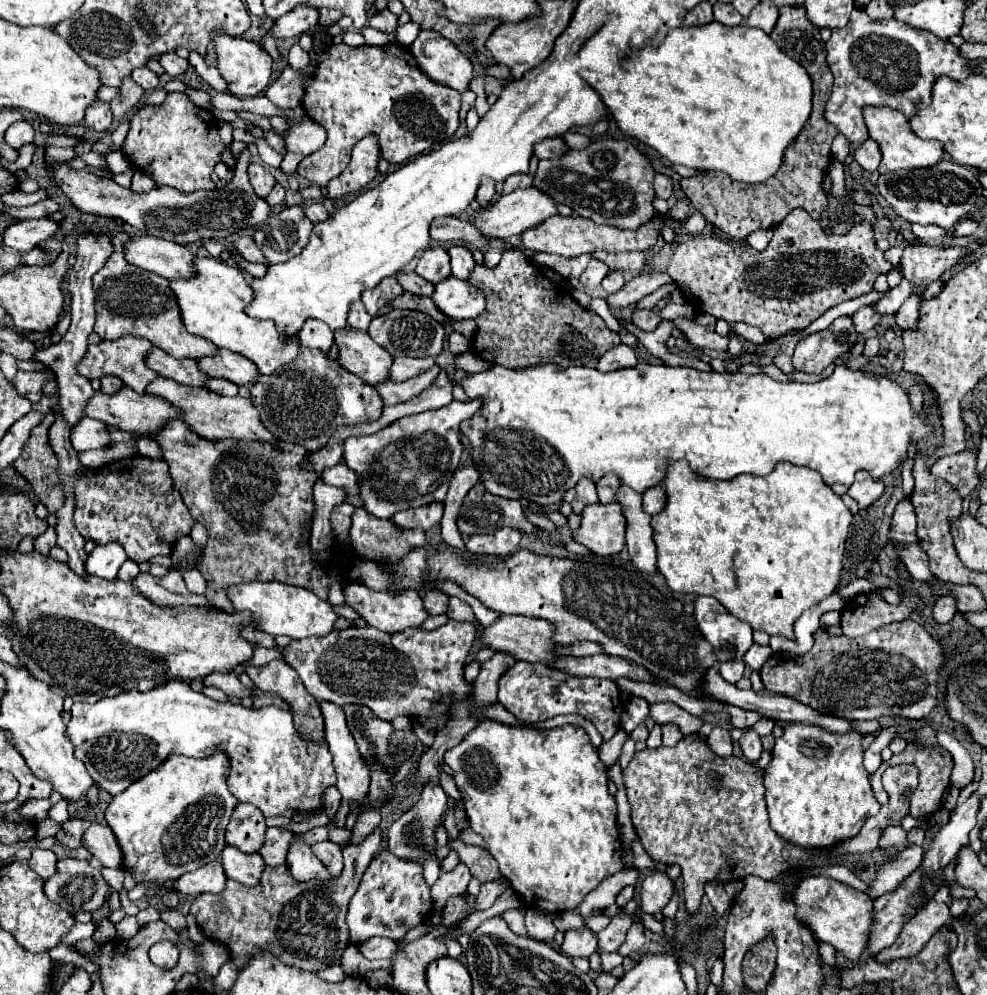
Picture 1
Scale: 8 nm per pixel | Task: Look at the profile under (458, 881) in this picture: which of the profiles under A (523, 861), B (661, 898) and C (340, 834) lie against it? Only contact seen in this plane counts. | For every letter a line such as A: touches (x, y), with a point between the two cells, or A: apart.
A: apart
B: apart
C: apart

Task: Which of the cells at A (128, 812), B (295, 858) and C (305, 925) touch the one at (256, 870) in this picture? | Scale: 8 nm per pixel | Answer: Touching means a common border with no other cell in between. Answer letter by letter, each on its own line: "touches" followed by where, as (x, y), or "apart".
A: touches (222, 851)
B: apart
C: touches (249, 885)

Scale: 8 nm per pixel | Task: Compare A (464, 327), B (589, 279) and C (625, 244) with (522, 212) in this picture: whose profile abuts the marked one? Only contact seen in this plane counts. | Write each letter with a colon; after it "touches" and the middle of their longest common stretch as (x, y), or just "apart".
A: apart
B: apart
C: touches (540, 224)

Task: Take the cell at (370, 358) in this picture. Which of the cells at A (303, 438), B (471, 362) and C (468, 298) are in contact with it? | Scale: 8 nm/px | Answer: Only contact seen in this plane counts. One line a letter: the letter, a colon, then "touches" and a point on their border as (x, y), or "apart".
A: touches (354, 373)
B: apart
C: apart

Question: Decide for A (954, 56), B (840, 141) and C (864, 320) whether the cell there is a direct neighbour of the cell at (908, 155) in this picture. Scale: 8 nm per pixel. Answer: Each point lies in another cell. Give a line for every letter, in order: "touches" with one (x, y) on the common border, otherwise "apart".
A: touches (880, 106)
B: apart
C: apart

